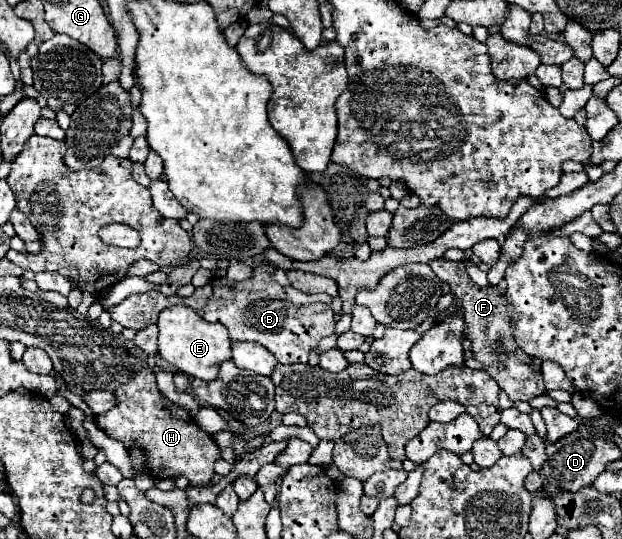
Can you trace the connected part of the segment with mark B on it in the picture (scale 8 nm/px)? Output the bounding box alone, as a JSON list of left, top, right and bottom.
[203,265,333,363]

